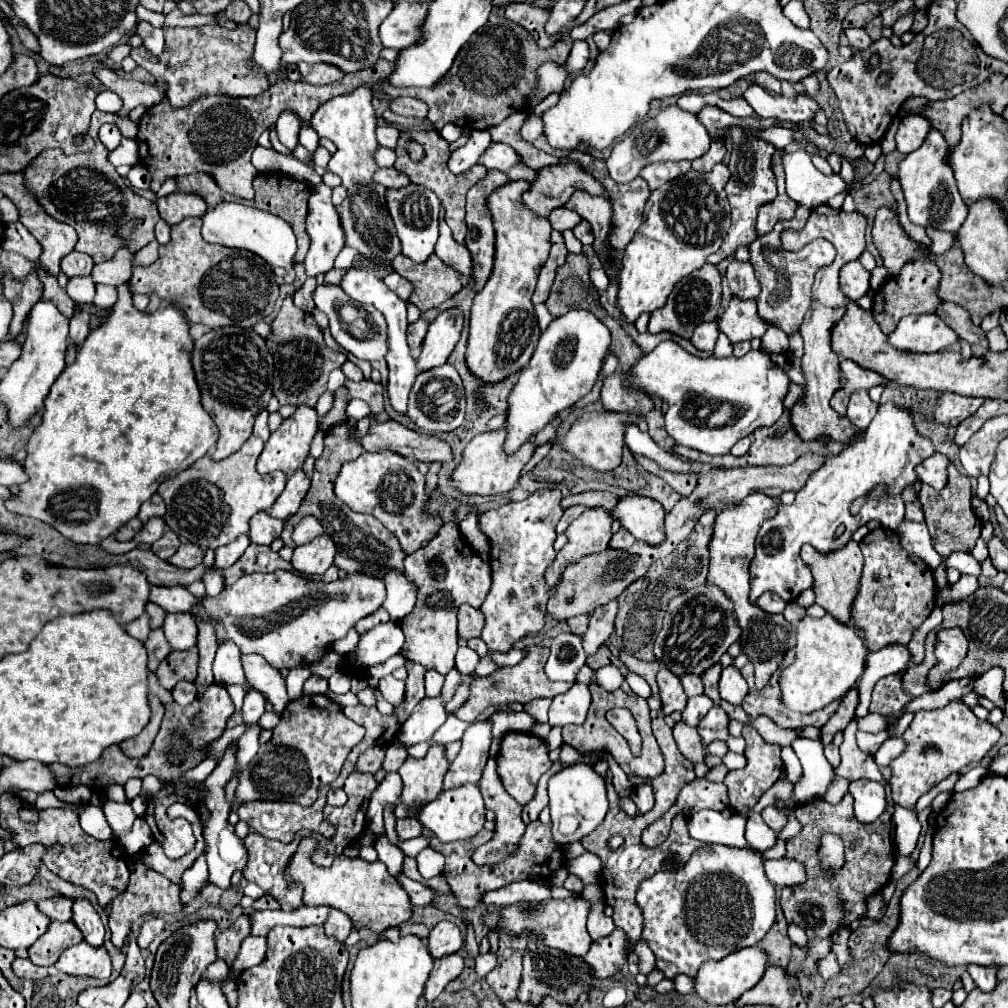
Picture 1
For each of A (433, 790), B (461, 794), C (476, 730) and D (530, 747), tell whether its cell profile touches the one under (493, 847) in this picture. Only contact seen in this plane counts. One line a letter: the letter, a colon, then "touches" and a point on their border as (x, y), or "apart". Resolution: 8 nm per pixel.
A: apart
B: touches (482, 796)
C: touches (482, 770)
D: touches (504, 785)

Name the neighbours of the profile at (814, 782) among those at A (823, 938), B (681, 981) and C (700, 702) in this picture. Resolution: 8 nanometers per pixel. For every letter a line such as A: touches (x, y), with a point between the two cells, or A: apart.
A: touches (809, 802)
B: apart
C: apart

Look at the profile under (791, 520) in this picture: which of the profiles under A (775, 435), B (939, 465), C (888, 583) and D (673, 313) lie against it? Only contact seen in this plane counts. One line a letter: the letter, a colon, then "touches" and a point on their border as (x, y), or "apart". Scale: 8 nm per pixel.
A: touches (835, 454)
B: touches (921, 462)
C: touches (889, 528)
D: apart

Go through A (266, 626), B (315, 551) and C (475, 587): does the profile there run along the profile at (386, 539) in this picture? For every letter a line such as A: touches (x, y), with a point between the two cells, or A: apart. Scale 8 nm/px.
A: touches (366, 575)
B: touches (334, 544)
C: touches (403, 563)

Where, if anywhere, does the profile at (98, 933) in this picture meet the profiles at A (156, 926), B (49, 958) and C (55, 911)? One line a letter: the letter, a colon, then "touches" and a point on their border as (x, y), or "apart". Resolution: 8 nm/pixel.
A: apart
B: touches (78, 928)
C: touches (72, 909)

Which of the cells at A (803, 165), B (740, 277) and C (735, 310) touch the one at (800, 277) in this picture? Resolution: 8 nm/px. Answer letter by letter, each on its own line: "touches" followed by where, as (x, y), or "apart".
A: touches (804, 206)
B: touches (756, 278)
C: touches (758, 313)

